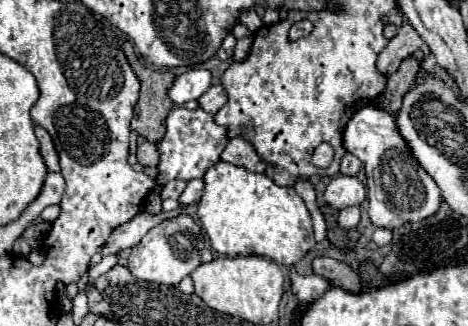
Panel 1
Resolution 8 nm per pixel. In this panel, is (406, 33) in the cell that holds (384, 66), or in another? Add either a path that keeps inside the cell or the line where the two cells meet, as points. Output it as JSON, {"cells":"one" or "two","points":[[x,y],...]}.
{"cells":"one","points":[[393,50]]}

